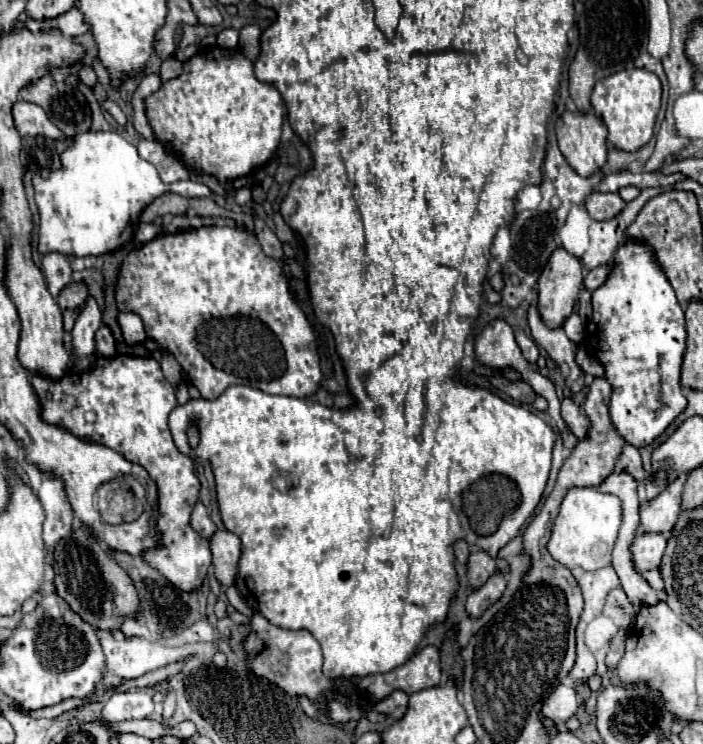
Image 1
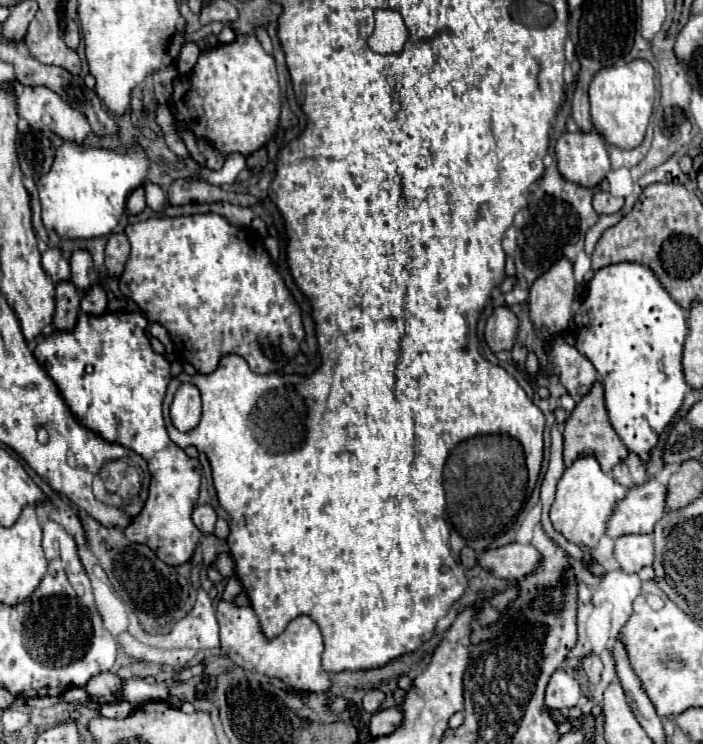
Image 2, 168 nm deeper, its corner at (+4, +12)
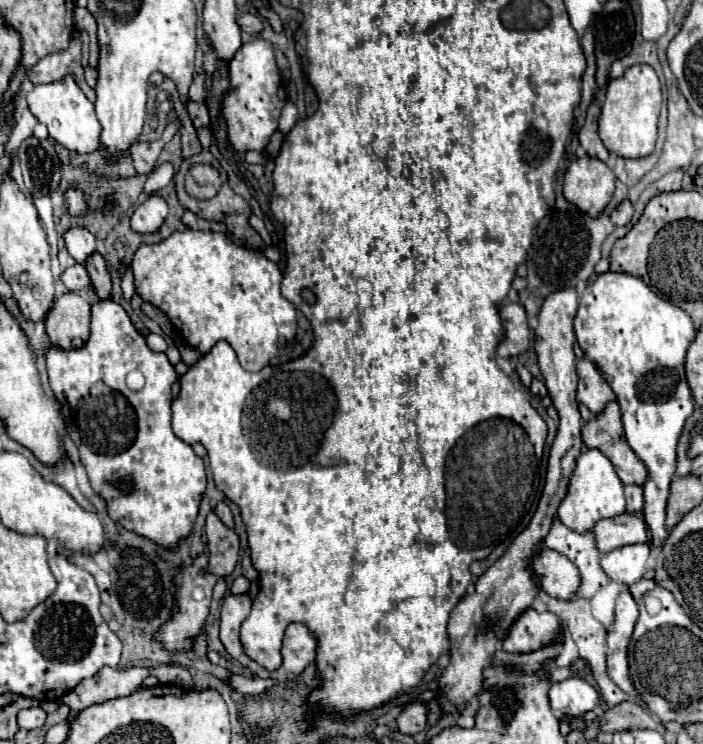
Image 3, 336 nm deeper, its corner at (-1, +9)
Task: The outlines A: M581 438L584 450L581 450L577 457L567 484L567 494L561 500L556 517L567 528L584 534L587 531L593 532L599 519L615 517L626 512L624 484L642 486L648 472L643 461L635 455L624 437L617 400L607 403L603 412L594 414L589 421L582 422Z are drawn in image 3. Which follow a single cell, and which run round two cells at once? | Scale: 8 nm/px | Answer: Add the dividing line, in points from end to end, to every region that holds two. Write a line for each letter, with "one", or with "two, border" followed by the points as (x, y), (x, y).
A: two, border (584, 448), (596, 448), (610, 462), (614, 473), (623, 484)

